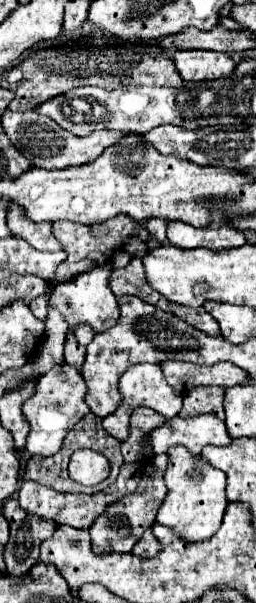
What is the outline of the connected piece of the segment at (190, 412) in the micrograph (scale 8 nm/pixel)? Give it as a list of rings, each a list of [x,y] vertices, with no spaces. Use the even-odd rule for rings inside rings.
[[[193,387],[189,393],[185,393],[183,399],[183,409],[181,409],[181,417],[193,417],[193,415],[201,415],[201,413],[211,413],[219,419],[225,419],[223,413],[223,395],[225,395],[225,387]]]

